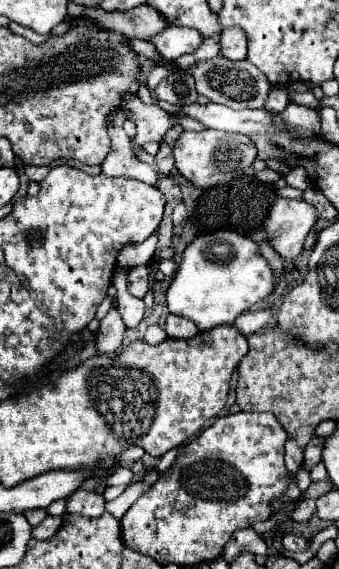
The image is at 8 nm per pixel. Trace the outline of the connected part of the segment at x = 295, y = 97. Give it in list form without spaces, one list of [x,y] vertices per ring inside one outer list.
[[[288,90],[288,94],[290,94],[292,102],[302,104],[302,106],[310,106],[314,110],[320,110],[320,100],[314,96],[312,90],[308,90],[308,92],[292,92],[292,90]]]

